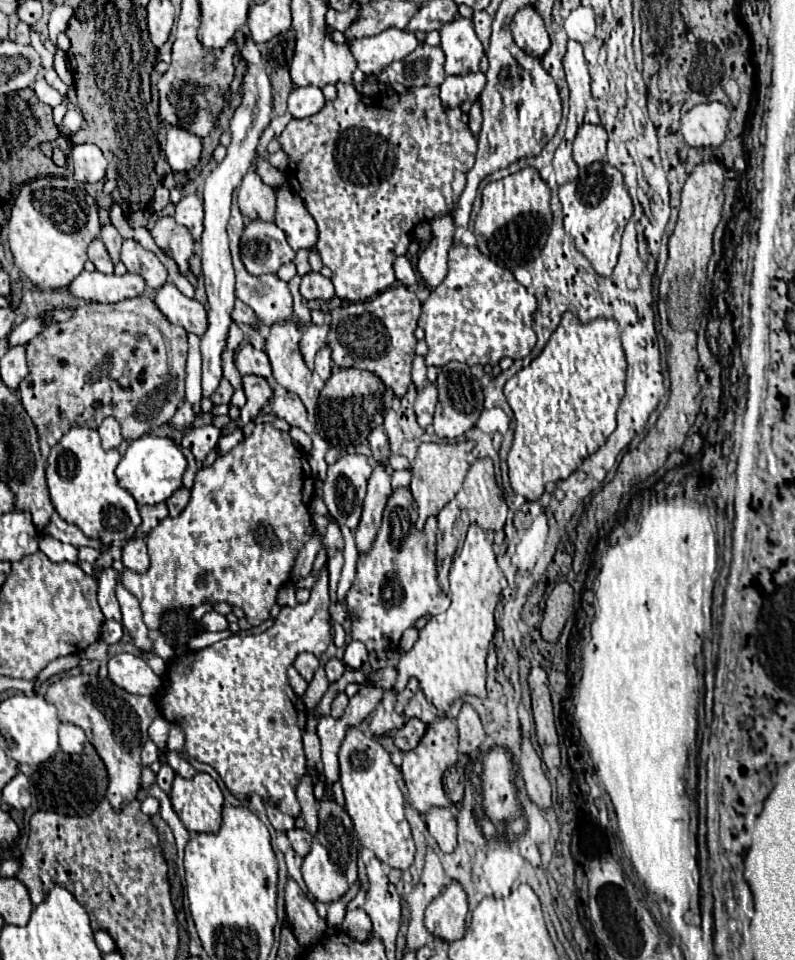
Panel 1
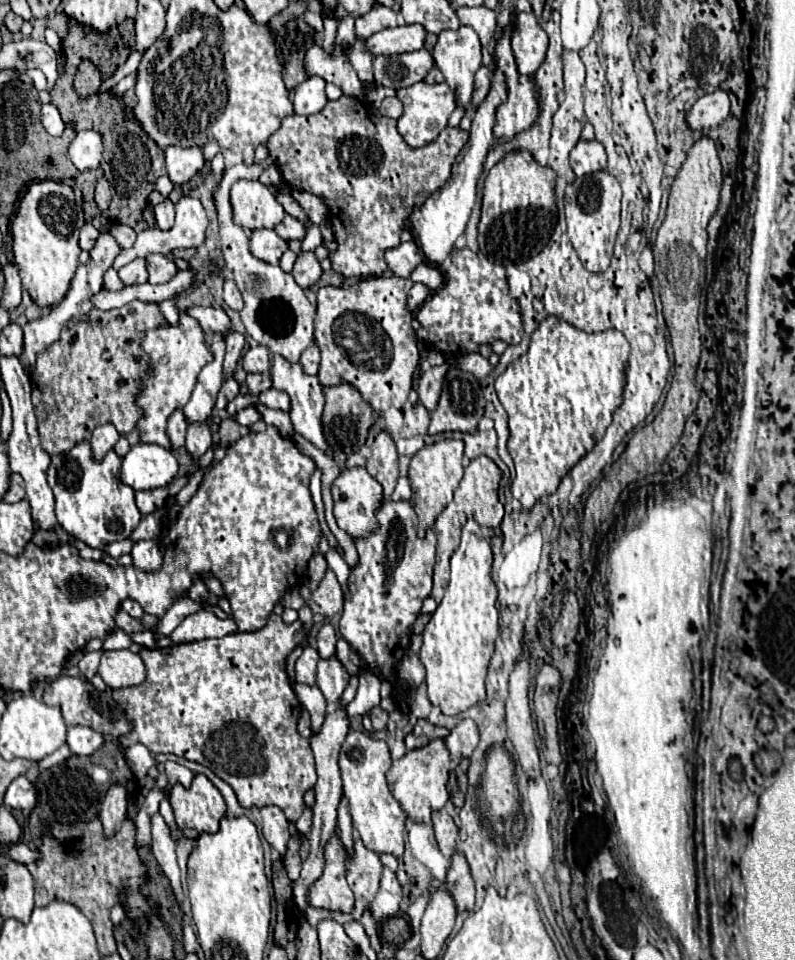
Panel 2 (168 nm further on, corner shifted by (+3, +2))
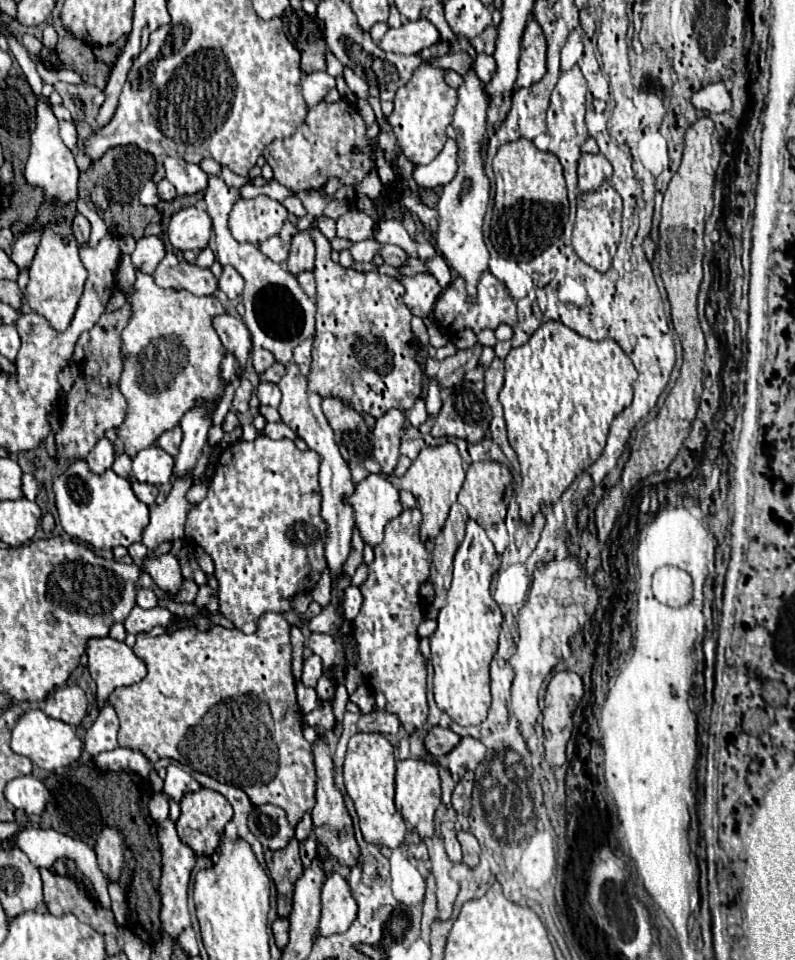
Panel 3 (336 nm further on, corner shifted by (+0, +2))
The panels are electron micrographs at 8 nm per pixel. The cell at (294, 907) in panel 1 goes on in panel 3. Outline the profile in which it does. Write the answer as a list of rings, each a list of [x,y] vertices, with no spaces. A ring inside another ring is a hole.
[[[320,731],[320,737],[314,745],[314,763],[316,763],[316,775],[318,775],[318,783],[316,783],[316,805],[312,809],[312,823],[314,823],[314,837],[320,845],[324,845],[328,849],[328,853],[338,859],[342,865],[350,867],[356,865],[358,855],[360,855],[360,847],[354,839],[354,829],[352,829],[352,819],[348,815],[346,803],[342,793],[336,789],[334,785],[334,769],[332,769],[332,755],[324,737],[324,731]]]

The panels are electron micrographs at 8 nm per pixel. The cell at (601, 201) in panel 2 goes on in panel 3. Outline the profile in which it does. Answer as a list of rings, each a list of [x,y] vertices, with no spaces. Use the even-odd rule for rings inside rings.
[[[604,181],[598,191],[582,193],[578,199],[572,247],[576,255],[596,271],[606,271],[612,265],[612,257],[620,241],[620,217],[622,217],[622,199],[608,181]]]

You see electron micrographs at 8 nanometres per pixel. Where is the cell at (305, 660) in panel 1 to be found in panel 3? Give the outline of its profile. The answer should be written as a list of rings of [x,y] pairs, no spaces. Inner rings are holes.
[[[316,655],[308,657],[304,661],[304,669],[302,669],[302,683],[306,687],[314,687],[316,681],[320,679],[320,675],[322,675],[322,661],[320,661],[320,657],[316,657]]]

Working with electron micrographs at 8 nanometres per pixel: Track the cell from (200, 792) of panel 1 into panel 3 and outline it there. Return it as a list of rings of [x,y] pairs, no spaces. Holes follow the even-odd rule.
[[[202,787],[196,793],[186,793],[180,801],[180,807],[182,807],[182,815],[176,821],[180,841],[184,841],[196,855],[208,855],[210,857],[222,841],[224,825],[232,819],[232,805],[220,793]]]

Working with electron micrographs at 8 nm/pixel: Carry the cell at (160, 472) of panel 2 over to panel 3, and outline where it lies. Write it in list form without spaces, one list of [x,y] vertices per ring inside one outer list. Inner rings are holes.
[[[152,445],[148,449],[142,449],[132,459],[134,479],[152,485],[164,485],[172,479],[172,465],[174,459],[168,453],[164,453],[164,449]]]

